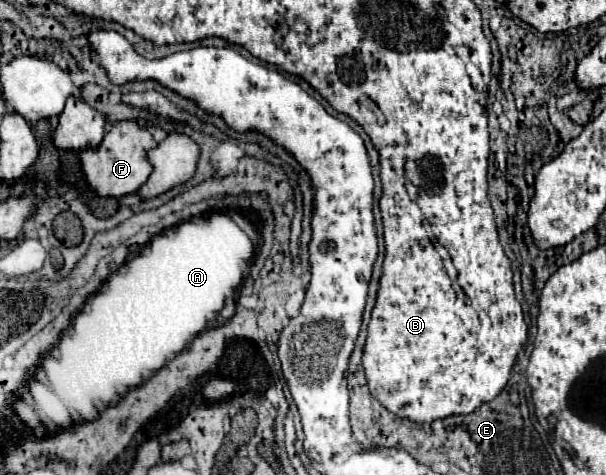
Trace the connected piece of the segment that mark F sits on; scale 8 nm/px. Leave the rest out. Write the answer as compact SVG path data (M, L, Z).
M119 121L111 127L111 131L105 133L99 147L89 147L81 151L81 163L83 173L87 177L87 183L101 195L101 197L123 197L129 193L135 193L151 175L151 163L147 159L147 151L155 145L153 135L145 125L139 125L137 121Z

